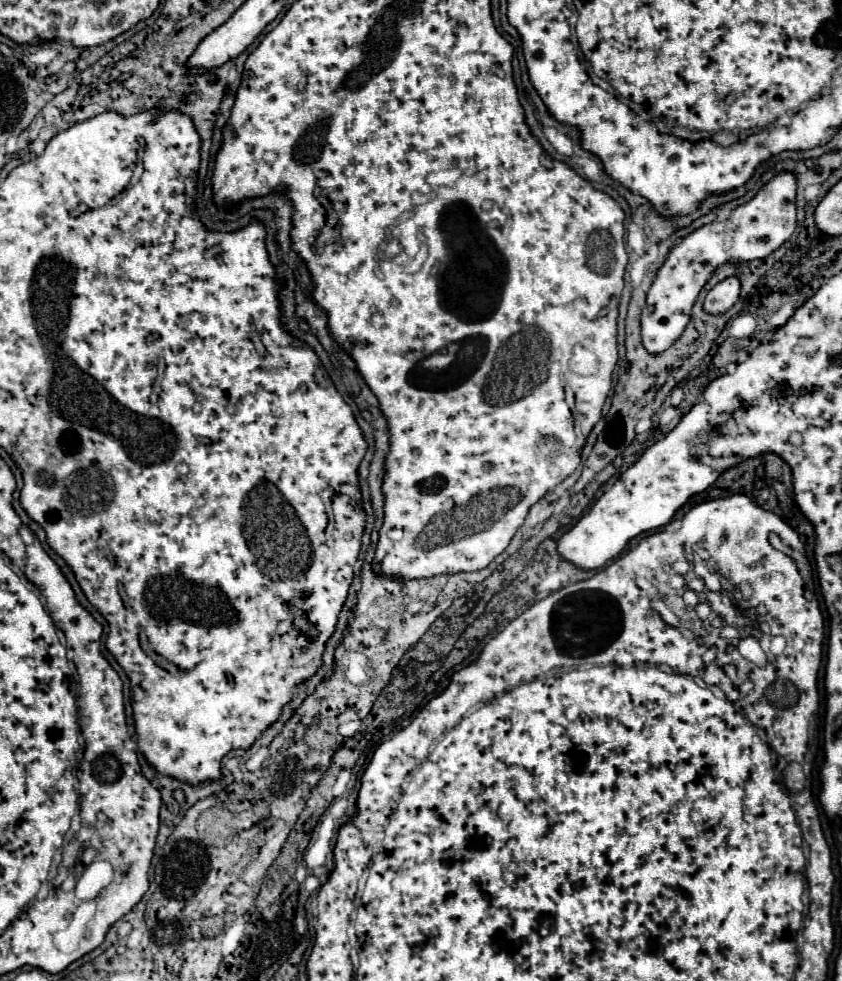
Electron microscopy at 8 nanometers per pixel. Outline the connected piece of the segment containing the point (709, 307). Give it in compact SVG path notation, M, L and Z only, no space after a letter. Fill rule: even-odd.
M728 277L720 281L704 301L704 311L710 315L722 315L726 313L740 297L740 281L736 277Z

